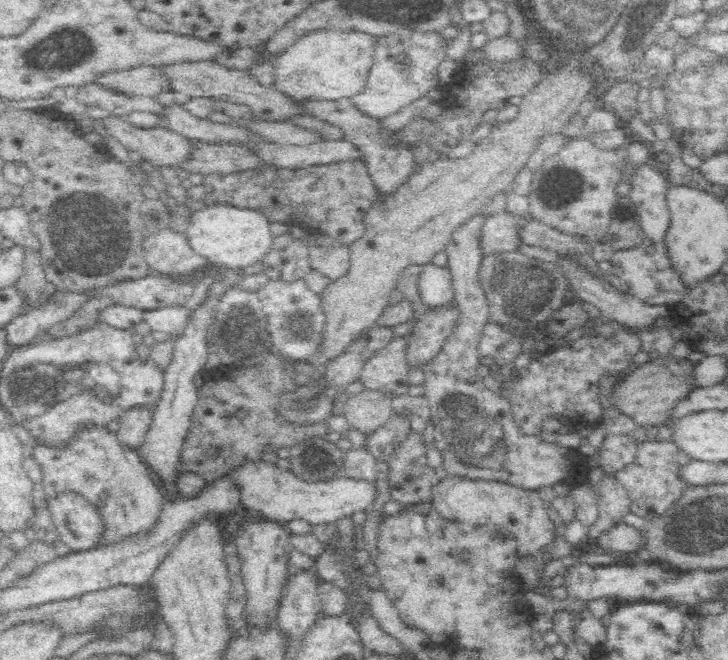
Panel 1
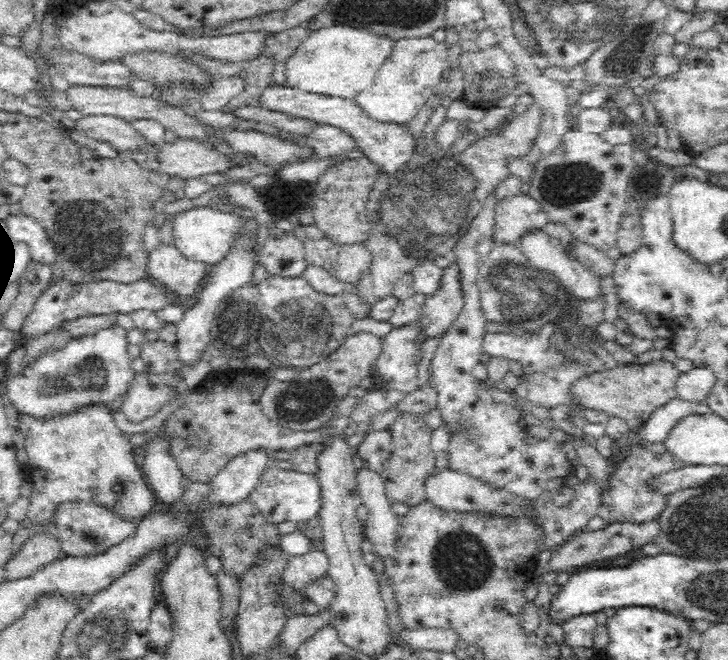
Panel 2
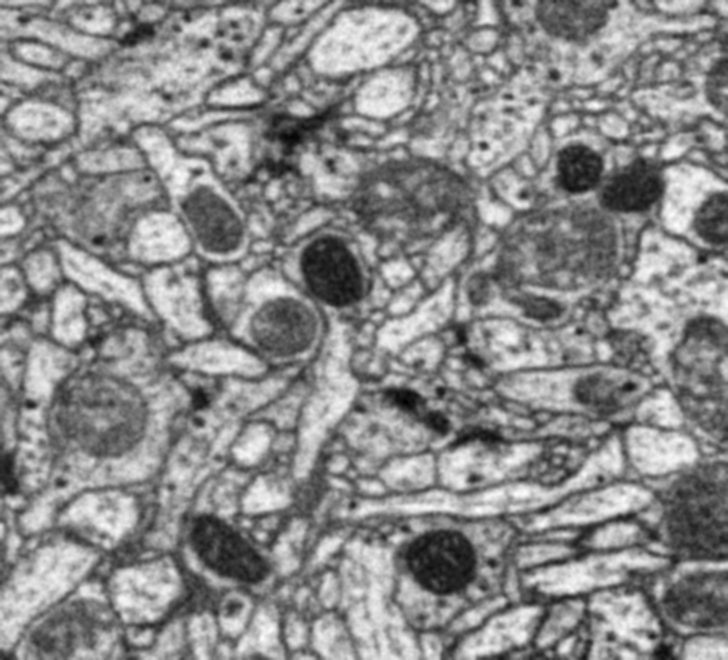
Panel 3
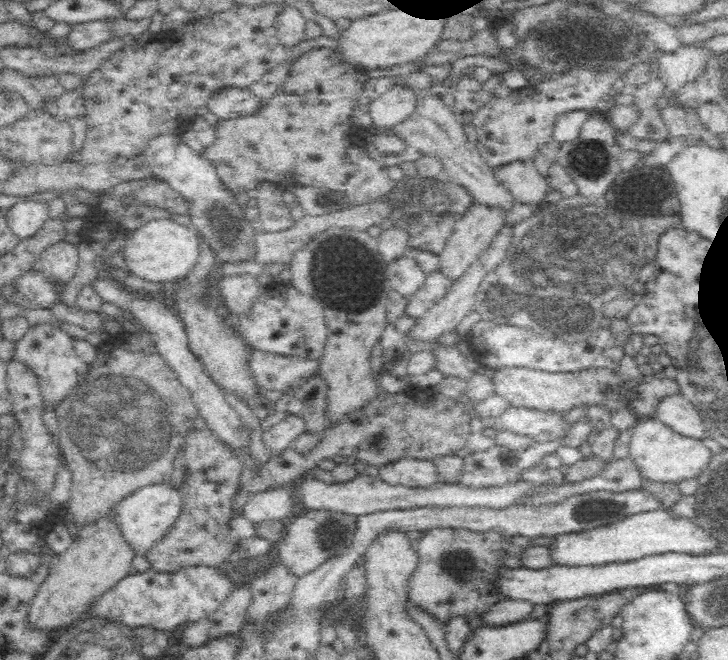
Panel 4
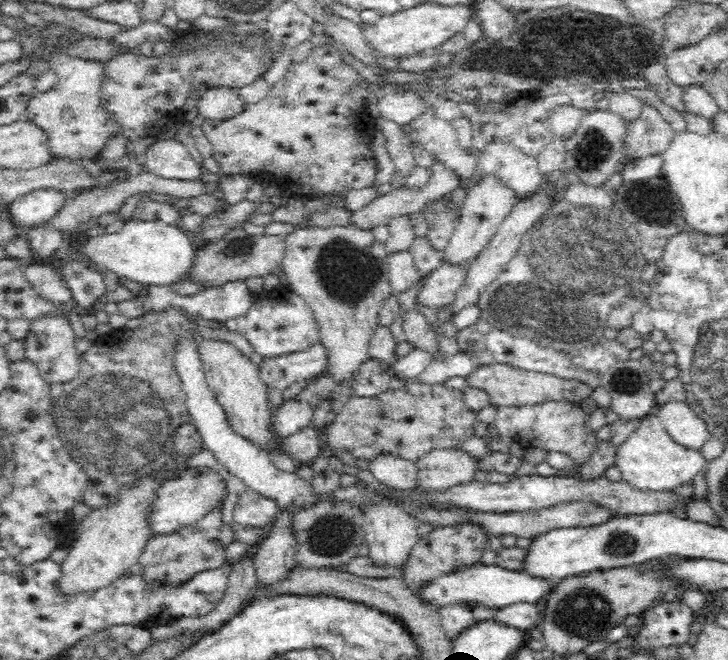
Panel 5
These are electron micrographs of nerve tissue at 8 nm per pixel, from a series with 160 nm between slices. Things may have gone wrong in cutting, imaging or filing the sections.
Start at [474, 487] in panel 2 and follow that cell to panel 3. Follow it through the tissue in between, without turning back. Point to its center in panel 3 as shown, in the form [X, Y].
[405, 474]

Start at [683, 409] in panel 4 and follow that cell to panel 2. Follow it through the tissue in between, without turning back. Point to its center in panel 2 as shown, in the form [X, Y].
[697, 384]

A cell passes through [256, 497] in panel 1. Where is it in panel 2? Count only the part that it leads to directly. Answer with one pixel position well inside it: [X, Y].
[282, 495]

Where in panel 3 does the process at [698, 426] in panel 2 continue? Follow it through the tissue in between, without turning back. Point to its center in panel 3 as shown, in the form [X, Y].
[654, 452]

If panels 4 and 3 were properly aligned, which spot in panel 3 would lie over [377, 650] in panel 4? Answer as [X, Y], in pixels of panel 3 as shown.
[354, 646]

